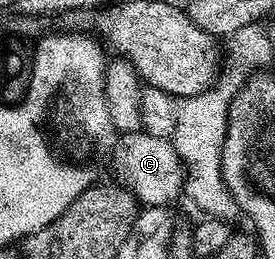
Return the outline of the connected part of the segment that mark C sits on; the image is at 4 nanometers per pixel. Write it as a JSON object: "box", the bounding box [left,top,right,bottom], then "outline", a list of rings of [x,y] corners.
{"box":[112,131,184,207],"outline":[[[127,131],[117,140],[112,152],[112,167],[123,175],[125,186],[134,193],[139,204],[166,207],[183,194],[184,166],[170,139],[152,137],[147,131]]]}

